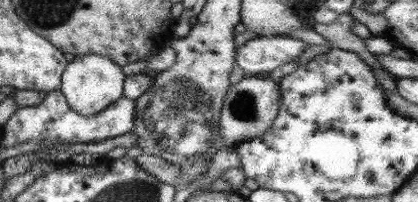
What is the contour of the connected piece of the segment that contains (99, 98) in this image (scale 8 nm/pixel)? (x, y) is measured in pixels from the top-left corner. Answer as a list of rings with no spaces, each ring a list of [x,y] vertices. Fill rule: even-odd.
[[[87,54],[69,58],[60,77],[57,89],[64,95],[71,111],[79,115],[93,115],[107,105],[111,105],[122,96],[122,83],[125,79],[122,66],[114,64],[109,58],[102,55]]]

